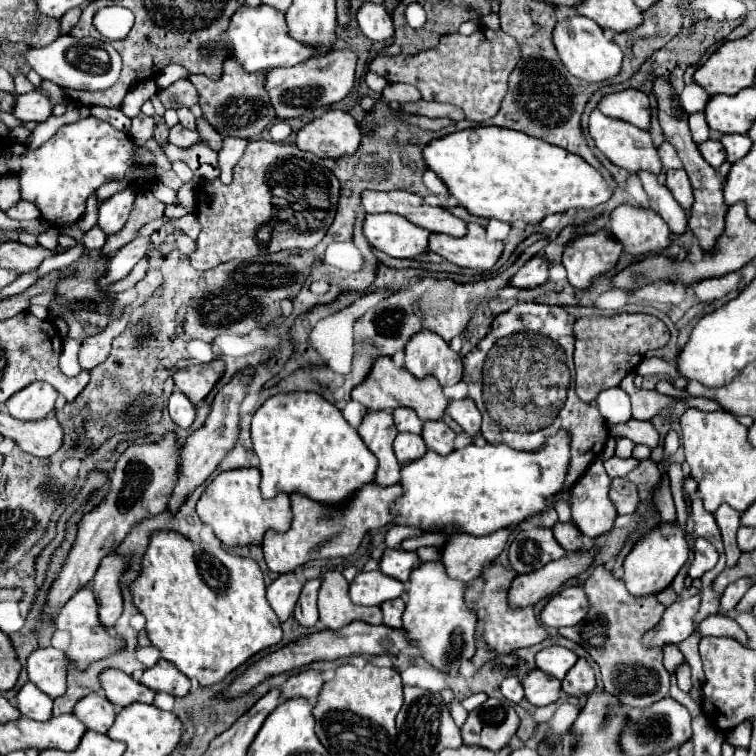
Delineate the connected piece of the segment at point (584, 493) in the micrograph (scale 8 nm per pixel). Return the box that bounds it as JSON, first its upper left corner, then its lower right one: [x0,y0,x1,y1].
[572,459,618,539]

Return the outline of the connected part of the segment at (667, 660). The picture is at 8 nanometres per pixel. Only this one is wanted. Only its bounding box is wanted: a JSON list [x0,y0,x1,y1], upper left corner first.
[664,645,684,675]

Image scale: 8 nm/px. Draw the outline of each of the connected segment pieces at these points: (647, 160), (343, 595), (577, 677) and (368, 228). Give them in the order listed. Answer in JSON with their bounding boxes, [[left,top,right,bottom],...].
[[590,109,664,175],[318,571,382,631],[562,659,596,697],[364,215,430,259]]

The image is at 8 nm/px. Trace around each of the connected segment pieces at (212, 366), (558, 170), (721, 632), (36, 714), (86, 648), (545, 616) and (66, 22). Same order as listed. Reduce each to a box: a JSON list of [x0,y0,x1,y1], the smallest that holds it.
[[176,361,224,403],[424,127,612,223],[700,615,746,645],[18,683,52,721],[54,587,126,671],[540,587,588,627],[60,7,82,35]]

